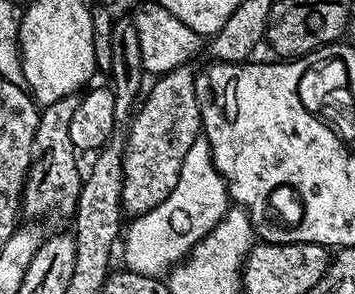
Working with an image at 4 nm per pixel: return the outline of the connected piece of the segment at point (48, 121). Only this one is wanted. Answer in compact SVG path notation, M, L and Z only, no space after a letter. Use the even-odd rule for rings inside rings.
M79 95L60 98L52 105L46 105L40 112L40 121L36 131L35 151L39 153L33 159L28 177L24 180L24 194L22 197L22 212L28 218L48 216L51 212L61 212L71 217L76 210L82 171L76 161L78 150L70 142L70 118L74 118L74 110L80 105ZM40 152L44 152L40 156Z

